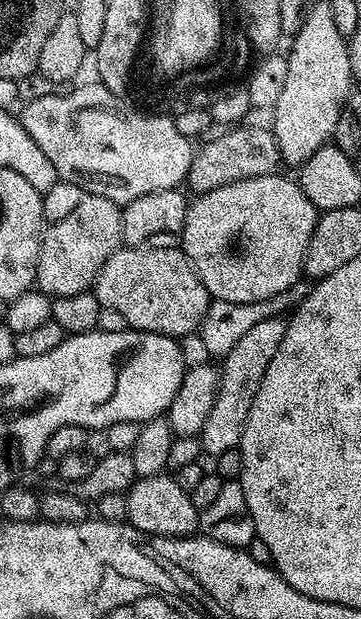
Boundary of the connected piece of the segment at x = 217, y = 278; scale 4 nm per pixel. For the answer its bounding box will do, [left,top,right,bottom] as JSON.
[180,173,319,303]

